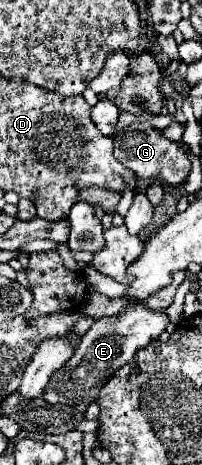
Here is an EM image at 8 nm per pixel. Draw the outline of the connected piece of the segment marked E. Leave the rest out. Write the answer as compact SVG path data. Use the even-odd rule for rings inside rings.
M138 303L128 305L126 311L114 317L96 319L94 325L88 329L88 333L82 337L72 359L62 369L58 369L54 377L50 377L50 385L46 385L44 401L74 405L78 411L84 413L88 405L96 401L100 389L112 377L112 373L122 365L130 363L134 359L136 349L144 349L152 339L158 339L158 335L166 331L168 323L170 319L164 311L150 311Z

